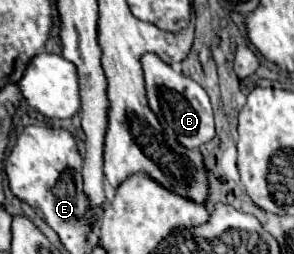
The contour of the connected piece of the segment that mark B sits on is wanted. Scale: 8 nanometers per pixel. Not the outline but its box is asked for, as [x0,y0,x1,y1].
[141,53,215,149]

